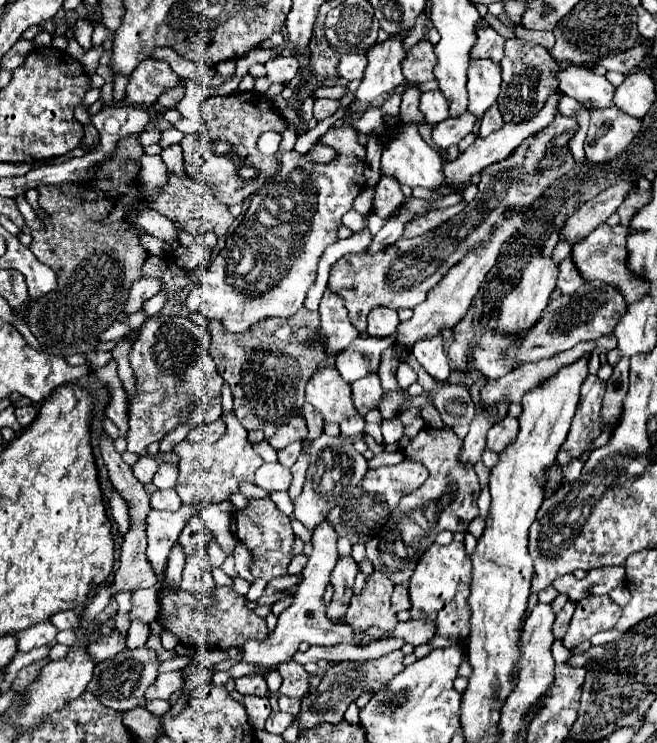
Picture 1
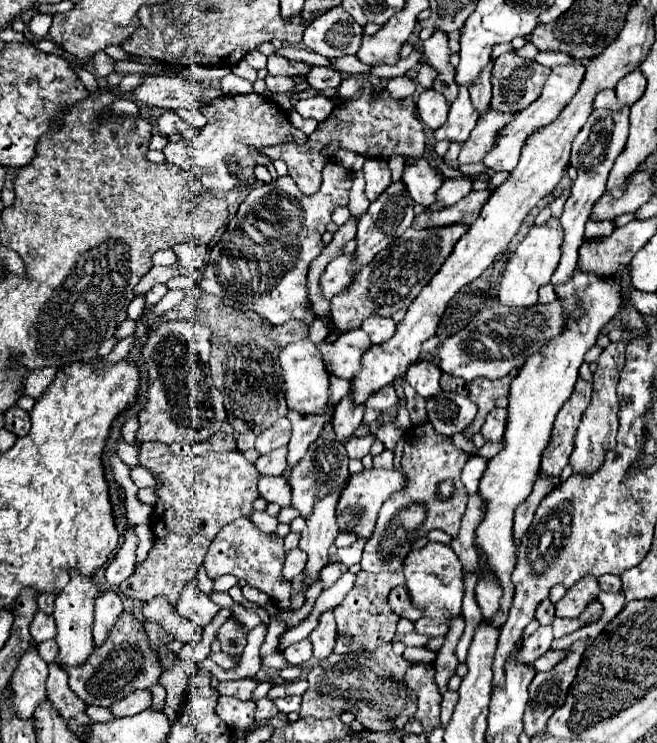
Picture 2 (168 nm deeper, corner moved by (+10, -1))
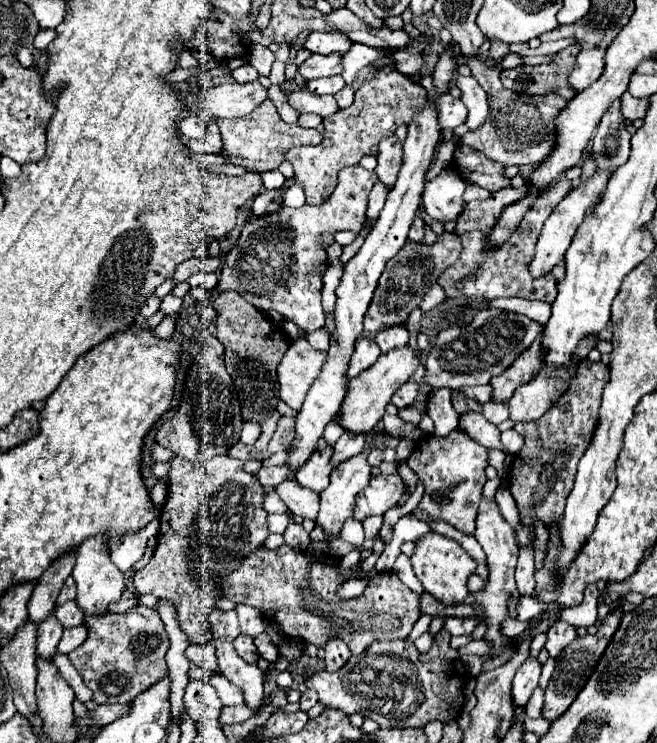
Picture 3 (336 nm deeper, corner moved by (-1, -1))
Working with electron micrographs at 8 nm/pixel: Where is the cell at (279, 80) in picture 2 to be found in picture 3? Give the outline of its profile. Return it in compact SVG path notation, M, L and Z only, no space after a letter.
M279 60L273 62L271 72L269 72L269 80L271 80L271 84L281 84L281 82L285 82L285 64L283 64L283 62L279 62Z

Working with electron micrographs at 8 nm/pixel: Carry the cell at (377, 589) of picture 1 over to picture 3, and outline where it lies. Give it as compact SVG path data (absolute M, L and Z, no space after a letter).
M265 546L257 548L253 554L241 560L239 568L231 572L223 580L223 596L229 598L231 602L237 604L247 604L257 608L269 622L279 624L281 632L285 638L301 638L317 648L323 648L329 638L339 638L343 640L353 654L361 654L369 644L375 640L399 640L407 638L409 632L413 630L413 624L419 620L419 594L411 592L395 572L379 572L367 580L367 588L363 590L361 596L351 598L351 600L339 600L335 596L337 588L345 582L347 578L341 574L339 562L337 560L325 560L319 558L315 564L309 564L309 556L303 550L293 550L289 546L281 546L279 550L267 550Z

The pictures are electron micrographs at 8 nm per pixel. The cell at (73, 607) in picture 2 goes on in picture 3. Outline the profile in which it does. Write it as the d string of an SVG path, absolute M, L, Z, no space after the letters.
M93 536L91 540L83 540L83 544L79 546L77 564L73 568L73 578L77 582L75 600L85 614L103 614L107 610L107 604L113 600L119 600L121 592L125 590L125 576L111 562L111 556L107 548L103 548L103 540L99 540L99 536Z

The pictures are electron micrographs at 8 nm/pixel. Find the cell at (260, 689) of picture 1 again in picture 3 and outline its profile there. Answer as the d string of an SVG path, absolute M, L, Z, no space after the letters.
M221 674L207 678L207 684L211 684L217 690L217 696L221 698L221 702L225 706L237 706L243 704L243 692L241 688L237 688L235 684L231 684L227 678L223 678Z

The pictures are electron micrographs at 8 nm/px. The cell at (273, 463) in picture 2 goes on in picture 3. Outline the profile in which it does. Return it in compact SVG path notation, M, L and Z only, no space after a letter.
M271 466L271 468L261 468L255 476L259 478L259 484L263 484L265 490L273 490L279 486L289 474L289 466Z

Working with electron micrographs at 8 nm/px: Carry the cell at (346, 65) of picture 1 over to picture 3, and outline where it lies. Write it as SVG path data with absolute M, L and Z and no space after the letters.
M331 76L331 78L317 78L309 80L307 88L315 94L337 94L345 86L345 80L341 76Z

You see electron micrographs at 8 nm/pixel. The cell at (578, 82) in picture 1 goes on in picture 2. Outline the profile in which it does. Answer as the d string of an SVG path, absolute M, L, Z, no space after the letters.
M606 88L606 90L596 92L596 96L594 96L594 108L600 108L600 110L620 110L622 106L618 104L614 90Z

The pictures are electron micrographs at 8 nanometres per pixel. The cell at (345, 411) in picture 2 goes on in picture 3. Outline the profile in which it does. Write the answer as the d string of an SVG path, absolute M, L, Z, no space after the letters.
M343 434L337 444L333 446L333 456L331 456L331 464L339 466L343 460L359 454L361 450L365 448L365 436L363 434L357 434L357 436L351 436L351 434Z

